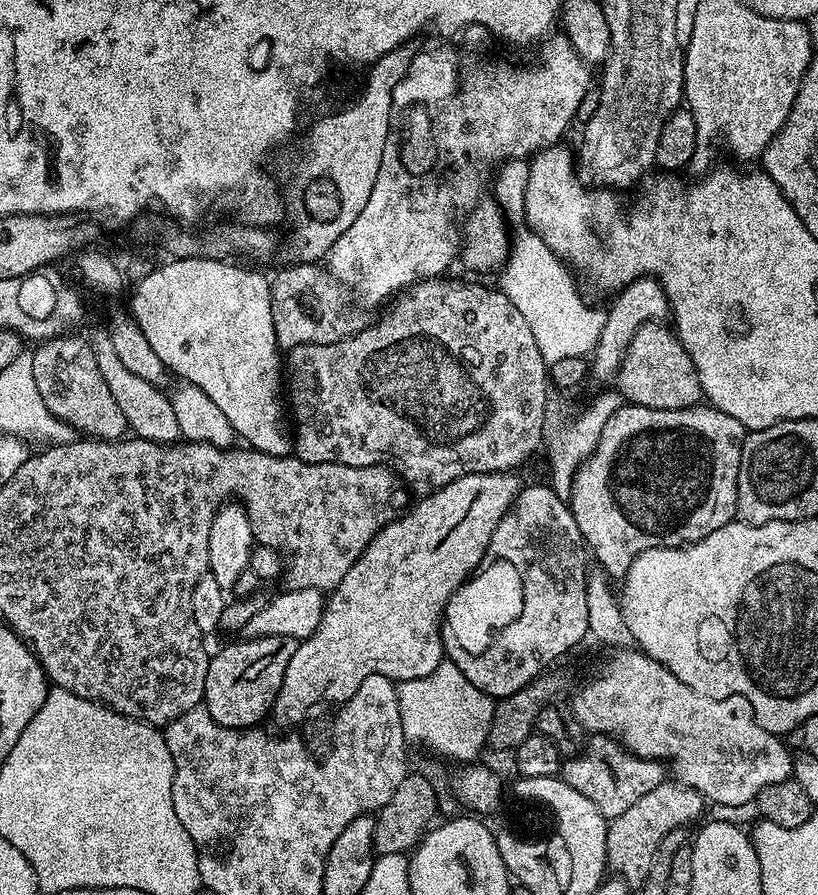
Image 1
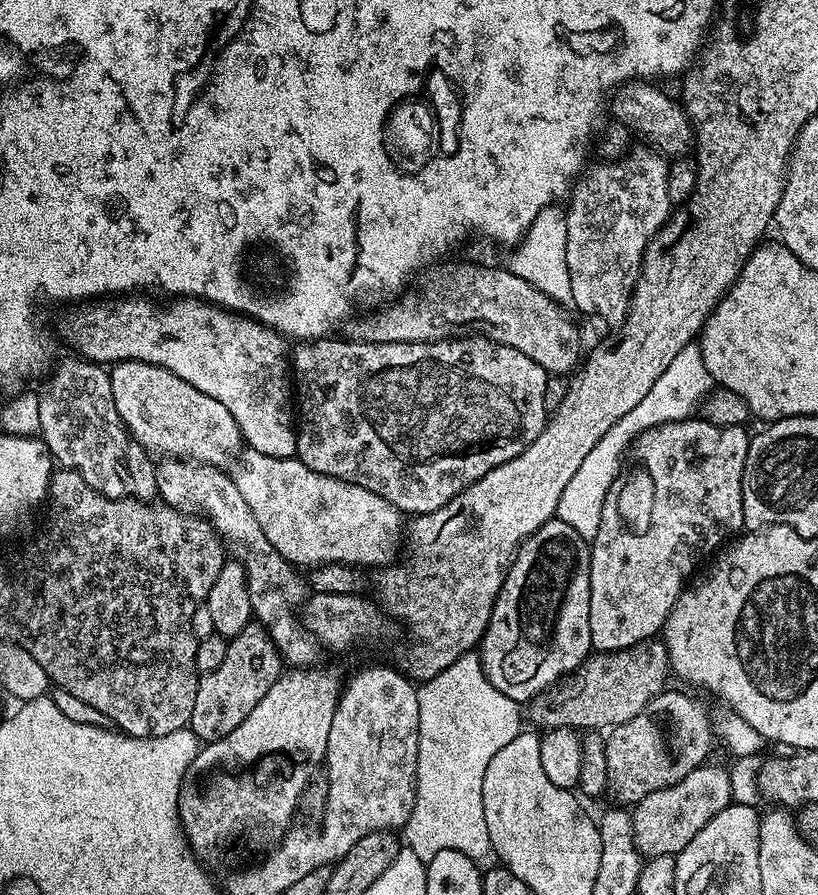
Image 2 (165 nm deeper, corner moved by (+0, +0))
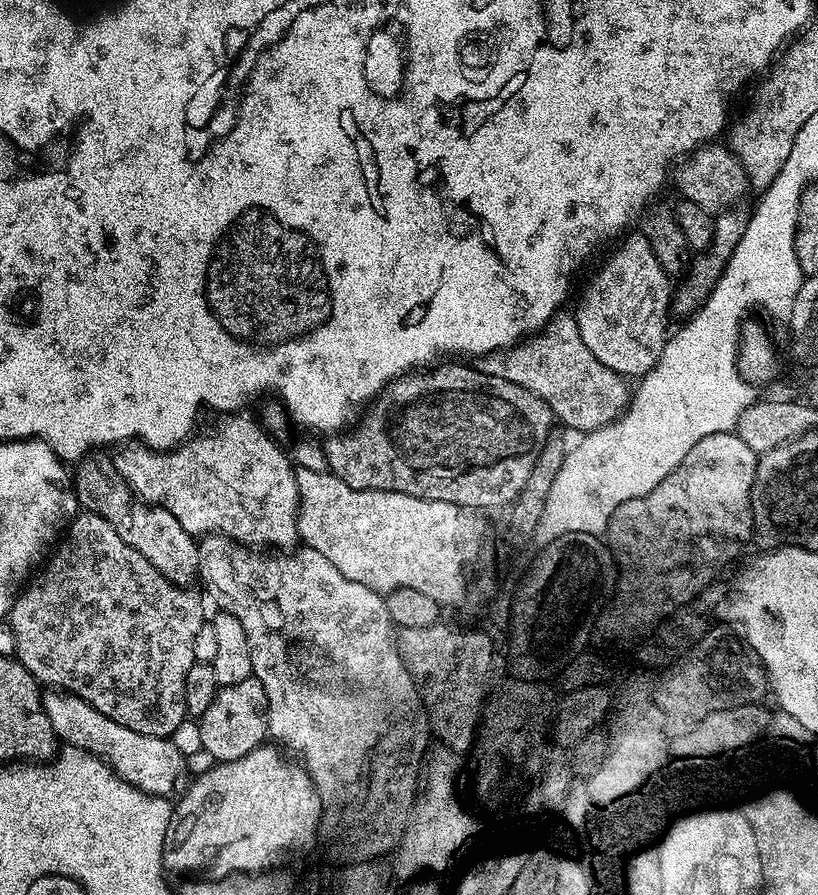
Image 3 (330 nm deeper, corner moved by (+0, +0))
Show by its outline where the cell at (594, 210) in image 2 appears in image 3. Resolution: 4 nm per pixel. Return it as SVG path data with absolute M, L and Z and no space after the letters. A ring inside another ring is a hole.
M643 234L632 235L625 235L611 249L613 252L605 258L604 265L589 278L588 285L580 296L580 305L574 308L578 334L582 334L582 340L590 352L602 362L602 366L610 366L610 370L625 378L642 377L658 362L670 335L668 308L670 312L674 304L673 281L655 257L651 242Z

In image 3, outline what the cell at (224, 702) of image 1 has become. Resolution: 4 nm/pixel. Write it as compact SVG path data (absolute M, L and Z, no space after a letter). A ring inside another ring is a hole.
M249 675L246 679L233 684L223 685L217 691L216 697L210 702L210 706L198 718L200 724L200 744L213 757L213 761L237 760L242 754L249 753L250 750L257 748L265 741L266 736L266 713L268 711L268 695L258 682L256 677Z

